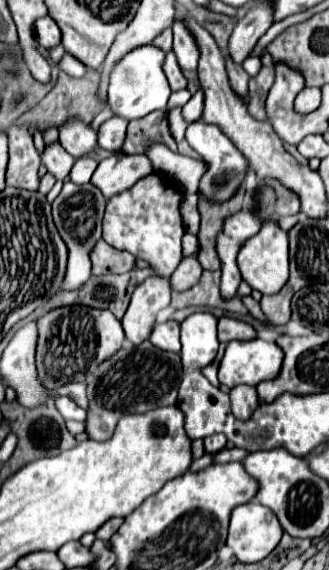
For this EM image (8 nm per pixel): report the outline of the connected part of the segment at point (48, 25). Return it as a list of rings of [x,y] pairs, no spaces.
[[[45,16],[35,22],[35,38],[41,44],[41,48],[51,50],[61,44],[61,30],[51,16]]]

